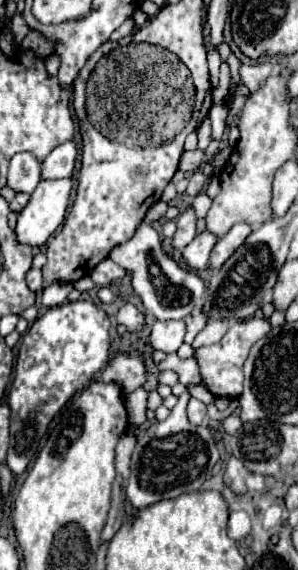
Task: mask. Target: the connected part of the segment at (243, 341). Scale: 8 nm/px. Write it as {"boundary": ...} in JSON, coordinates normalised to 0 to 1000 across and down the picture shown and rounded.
{"boundary":[[[842,558],[829,565],[789,565],[728,604],[681,607],[661,614],[661,635],[668,635],[674,656],[681,656],[688,677],[715,695],[795,698],[815,688],[815,639],[836,625],[842,607],[869,593],[883,593],[903,579],[909,579],[909,572],[889,558]]]}

